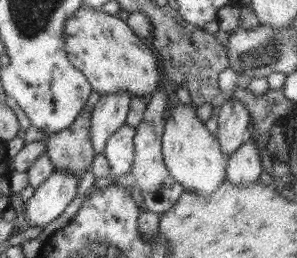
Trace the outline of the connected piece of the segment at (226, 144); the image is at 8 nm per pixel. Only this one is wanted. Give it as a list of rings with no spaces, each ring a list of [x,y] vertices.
[[[238,99],[228,100],[221,105],[218,132],[215,135],[220,149],[231,156],[241,145],[248,142],[247,126],[251,120],[247,107]]]

